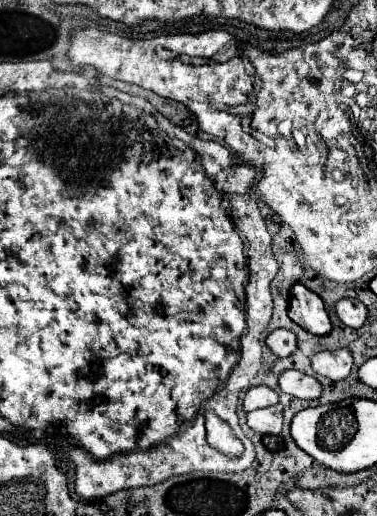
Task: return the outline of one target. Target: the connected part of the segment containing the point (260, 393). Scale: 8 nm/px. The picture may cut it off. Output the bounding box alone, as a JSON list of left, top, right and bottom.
[243,385,279,413]

